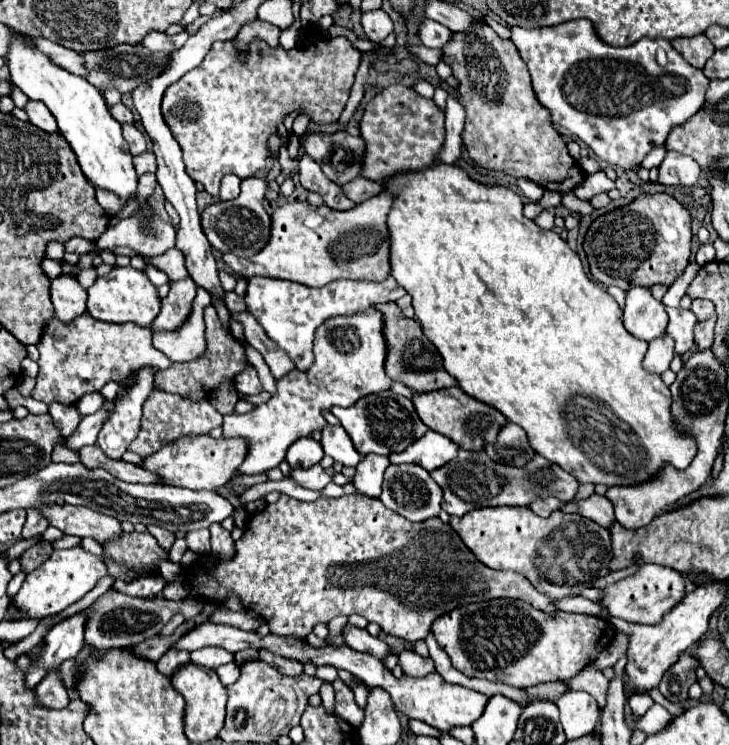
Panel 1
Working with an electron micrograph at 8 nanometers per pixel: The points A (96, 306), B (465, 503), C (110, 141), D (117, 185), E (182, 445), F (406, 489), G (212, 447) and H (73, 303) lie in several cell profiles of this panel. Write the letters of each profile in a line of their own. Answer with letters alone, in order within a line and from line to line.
A
B
C D
E G
F
H

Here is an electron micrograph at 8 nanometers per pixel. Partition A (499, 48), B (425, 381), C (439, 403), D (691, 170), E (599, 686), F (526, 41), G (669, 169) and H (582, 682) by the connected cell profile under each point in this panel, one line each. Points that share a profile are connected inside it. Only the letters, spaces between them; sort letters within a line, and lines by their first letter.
A
B
C
D G
E H
F

